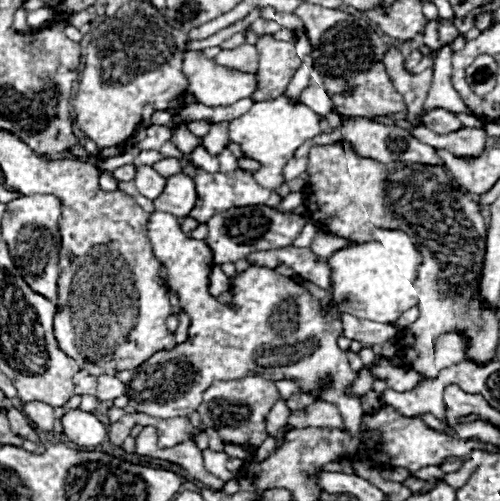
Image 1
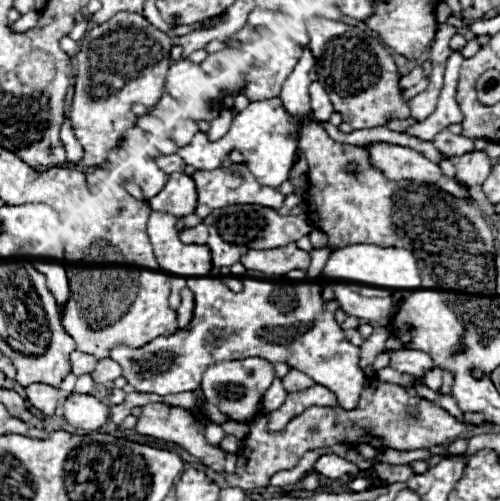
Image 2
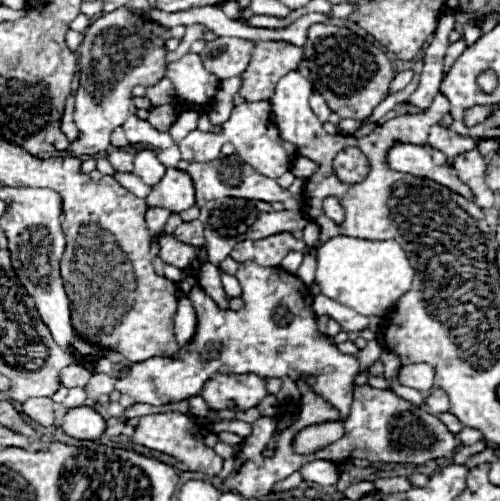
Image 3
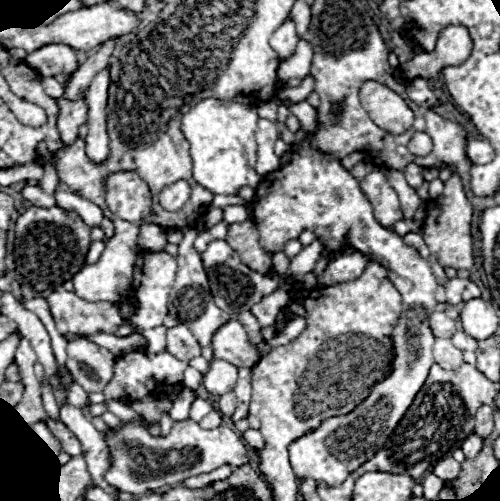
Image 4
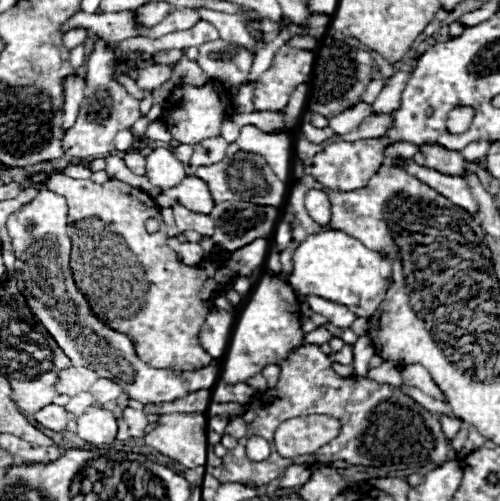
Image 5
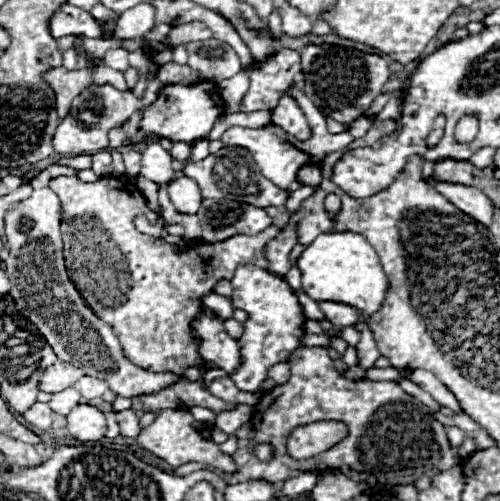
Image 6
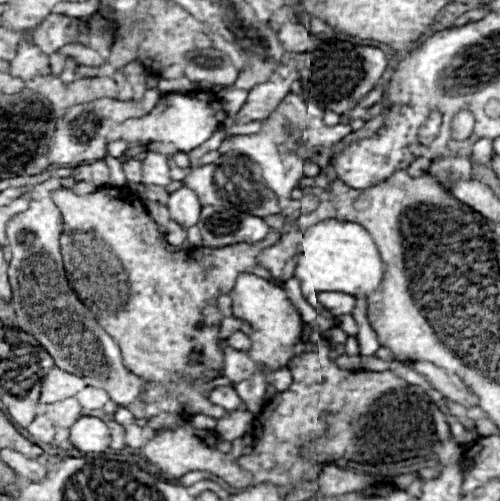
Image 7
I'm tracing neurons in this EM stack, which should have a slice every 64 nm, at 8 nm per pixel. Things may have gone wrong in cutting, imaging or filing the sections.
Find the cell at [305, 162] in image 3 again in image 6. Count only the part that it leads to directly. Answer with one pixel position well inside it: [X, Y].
[310, 177]

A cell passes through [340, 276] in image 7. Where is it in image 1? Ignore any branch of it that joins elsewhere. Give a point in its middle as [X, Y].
[377, 282]

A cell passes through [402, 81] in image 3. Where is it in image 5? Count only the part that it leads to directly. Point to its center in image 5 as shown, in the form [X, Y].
[376, 87]

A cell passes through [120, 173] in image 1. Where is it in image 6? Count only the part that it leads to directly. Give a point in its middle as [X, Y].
[132, 161]

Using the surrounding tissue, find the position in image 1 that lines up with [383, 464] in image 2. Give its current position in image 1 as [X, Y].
[382, 483]

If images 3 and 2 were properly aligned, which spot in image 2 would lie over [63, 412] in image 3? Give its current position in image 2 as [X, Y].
[67, 401]

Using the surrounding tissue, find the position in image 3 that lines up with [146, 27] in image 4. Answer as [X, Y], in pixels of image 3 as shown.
[497, 260]

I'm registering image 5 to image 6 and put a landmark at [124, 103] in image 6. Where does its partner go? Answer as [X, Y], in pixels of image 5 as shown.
[129, 105]

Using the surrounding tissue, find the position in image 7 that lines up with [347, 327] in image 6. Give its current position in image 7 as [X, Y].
[347, 317]

